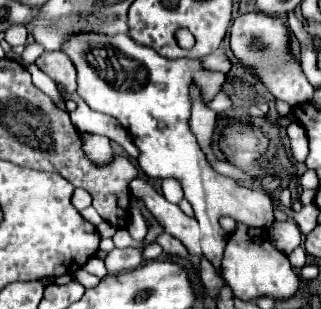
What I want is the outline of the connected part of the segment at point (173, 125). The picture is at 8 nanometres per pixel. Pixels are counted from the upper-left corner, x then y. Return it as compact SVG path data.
M80 34L64 44L64 52L72 58L78 70L78 94L84 102L102 114L116 118L132 136L140 150L138 164L146 176L154 180L176 178L182 184L184 198L192 204L196 220L200 224L200 244L206 260L216 268L220 276L222 252L226 246L226 232L220 228L220 216L232 216L238 222L246 222L258 228L270 228L274 222L270 194L282 188L278 178L268 178L264 190L240 188L232 178L226 178L210 168L200 146L196 144L190 128L190 82L196 82L204 92L204 102L210 102L224 84L224 74L202 70L196 60L164 60L152 48L136 44L128 36L102 36Z

